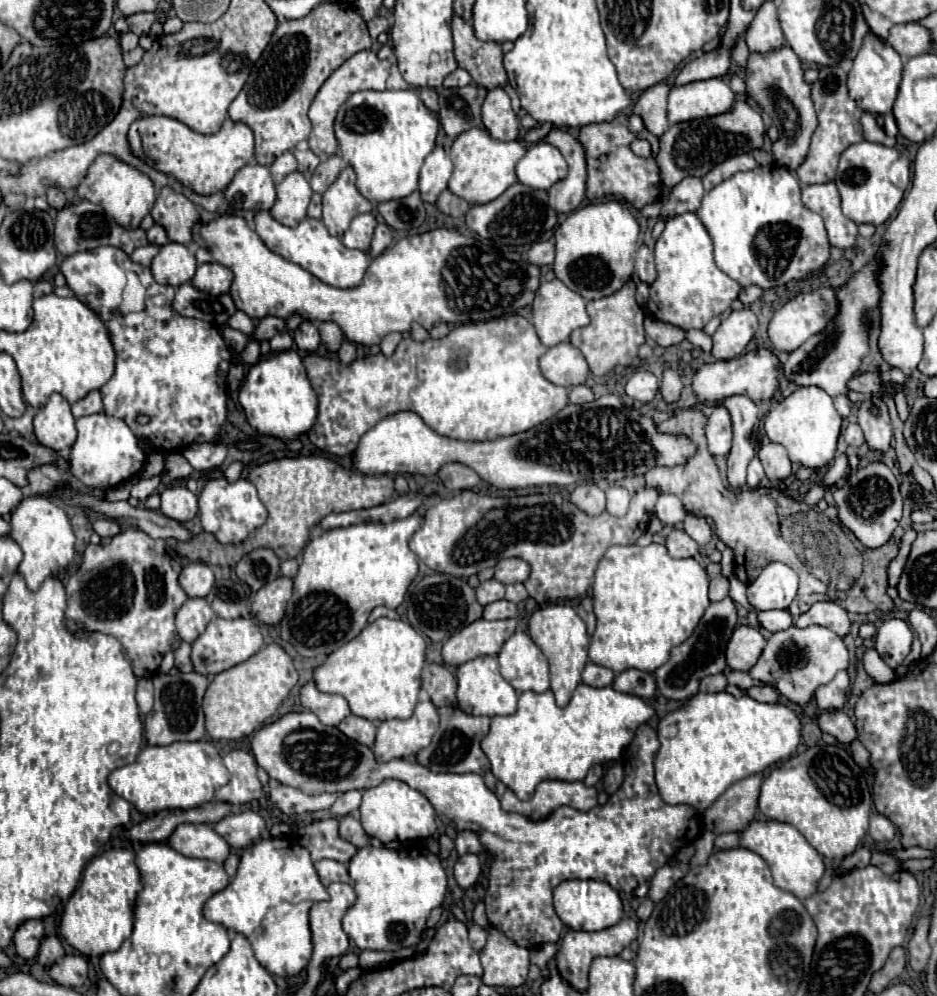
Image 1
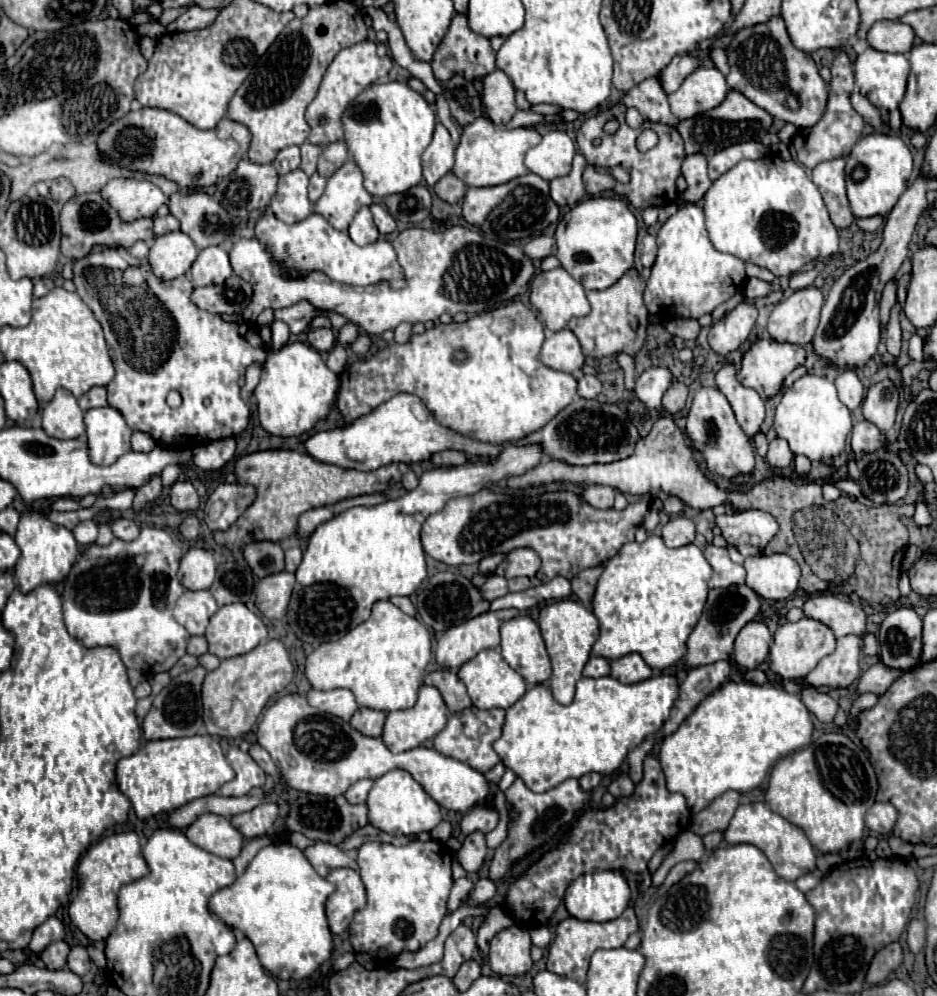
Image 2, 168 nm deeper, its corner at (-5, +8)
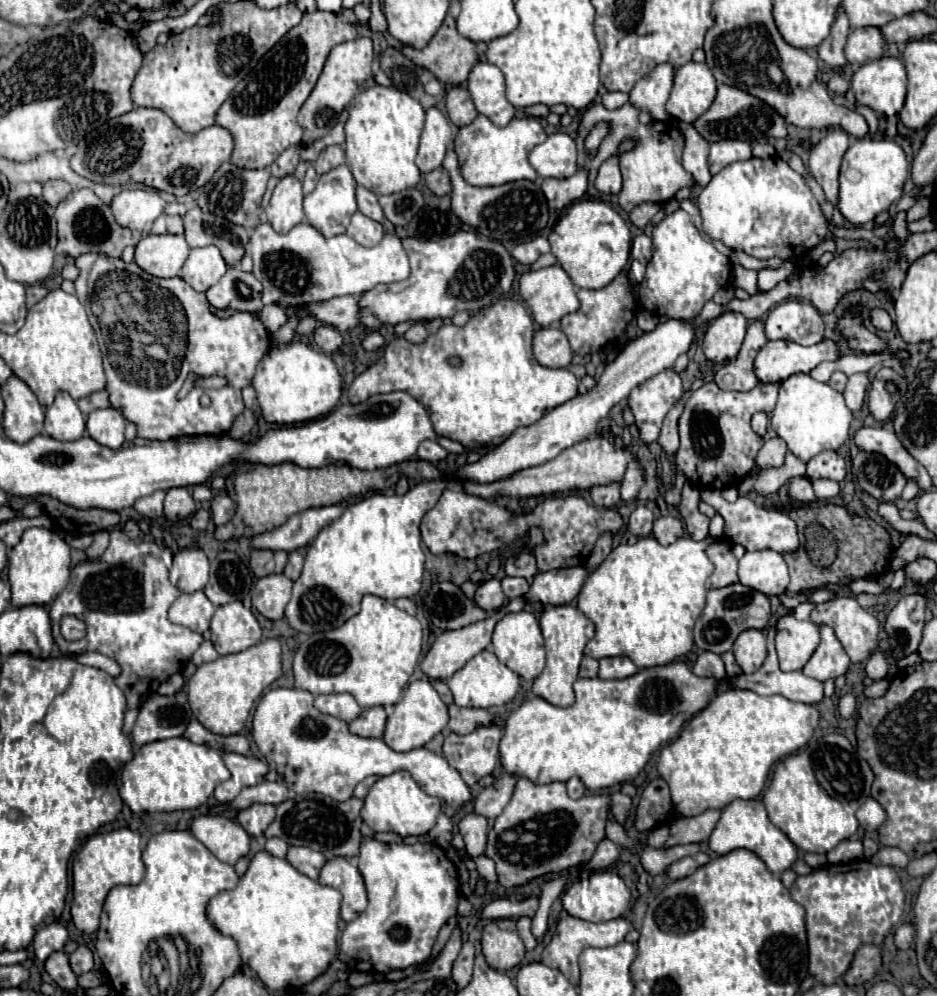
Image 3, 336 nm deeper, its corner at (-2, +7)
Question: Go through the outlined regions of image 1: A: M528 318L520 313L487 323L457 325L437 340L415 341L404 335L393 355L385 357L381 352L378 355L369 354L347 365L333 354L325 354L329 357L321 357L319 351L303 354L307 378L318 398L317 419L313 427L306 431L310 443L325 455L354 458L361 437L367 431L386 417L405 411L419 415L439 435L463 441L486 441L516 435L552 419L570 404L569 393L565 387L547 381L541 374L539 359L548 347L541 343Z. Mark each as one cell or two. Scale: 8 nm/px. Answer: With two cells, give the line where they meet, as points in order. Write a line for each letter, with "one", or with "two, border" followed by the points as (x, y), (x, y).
A: one

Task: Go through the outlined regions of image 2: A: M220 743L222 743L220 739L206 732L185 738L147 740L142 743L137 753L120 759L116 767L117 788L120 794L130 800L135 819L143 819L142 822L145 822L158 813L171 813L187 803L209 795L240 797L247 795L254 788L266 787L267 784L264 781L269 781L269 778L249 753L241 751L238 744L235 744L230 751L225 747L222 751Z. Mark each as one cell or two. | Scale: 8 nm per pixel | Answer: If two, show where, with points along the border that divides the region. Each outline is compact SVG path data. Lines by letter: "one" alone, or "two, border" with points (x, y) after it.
A: two, border (226, 749), (225, 757), (233, 770), (234, 776), (218, 790), (219, 793)

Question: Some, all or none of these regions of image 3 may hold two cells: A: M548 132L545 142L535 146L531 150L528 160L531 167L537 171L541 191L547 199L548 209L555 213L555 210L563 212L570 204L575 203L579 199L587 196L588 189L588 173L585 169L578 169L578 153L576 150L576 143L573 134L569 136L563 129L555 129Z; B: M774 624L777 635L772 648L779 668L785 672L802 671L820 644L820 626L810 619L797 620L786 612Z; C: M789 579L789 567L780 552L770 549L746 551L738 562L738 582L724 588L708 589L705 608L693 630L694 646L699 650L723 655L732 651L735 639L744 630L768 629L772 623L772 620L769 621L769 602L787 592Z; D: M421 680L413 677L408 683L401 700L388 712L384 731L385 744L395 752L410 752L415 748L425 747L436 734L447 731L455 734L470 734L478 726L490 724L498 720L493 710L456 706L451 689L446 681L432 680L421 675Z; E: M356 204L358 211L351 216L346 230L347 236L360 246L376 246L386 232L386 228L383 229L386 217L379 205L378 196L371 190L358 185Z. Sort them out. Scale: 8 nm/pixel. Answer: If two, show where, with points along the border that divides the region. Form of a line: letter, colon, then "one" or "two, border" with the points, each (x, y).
A: two, border (578, 169), (567, 177), (545, 177), (540, 180)
B: one
C: two, border (738, 582), (753, 587), (772, 598)
D: two, border (430, 679), (430, 684), (447, 709), (448, 721), (446, 729)
E: two, border (357, 211), (370, 217), (383, 224)

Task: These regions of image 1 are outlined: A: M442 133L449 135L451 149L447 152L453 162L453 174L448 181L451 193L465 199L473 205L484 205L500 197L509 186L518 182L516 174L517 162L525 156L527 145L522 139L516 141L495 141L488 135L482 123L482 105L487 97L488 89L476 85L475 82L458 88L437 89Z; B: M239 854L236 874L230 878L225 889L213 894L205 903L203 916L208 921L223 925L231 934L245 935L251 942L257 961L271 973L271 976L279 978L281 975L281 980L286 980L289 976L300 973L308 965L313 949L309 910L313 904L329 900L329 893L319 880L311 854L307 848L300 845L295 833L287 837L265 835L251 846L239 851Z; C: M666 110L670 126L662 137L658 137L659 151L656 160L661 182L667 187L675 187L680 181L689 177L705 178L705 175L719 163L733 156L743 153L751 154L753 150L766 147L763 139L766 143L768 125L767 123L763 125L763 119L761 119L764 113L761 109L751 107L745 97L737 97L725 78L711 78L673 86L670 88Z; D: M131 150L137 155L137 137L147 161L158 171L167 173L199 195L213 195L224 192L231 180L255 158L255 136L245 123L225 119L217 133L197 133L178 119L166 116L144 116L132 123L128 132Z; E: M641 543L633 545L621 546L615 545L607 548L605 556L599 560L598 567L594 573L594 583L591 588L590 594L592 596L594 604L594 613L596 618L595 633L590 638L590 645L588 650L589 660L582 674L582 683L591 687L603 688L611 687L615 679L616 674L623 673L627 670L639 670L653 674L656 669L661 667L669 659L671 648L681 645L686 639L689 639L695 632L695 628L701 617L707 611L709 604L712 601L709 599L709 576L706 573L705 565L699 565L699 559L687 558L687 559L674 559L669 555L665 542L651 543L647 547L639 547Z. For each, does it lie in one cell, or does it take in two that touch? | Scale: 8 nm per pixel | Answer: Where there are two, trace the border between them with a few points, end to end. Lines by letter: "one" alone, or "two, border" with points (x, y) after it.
A: two, border (483, 128), (473, 126), (461, 132), (450, 141)
B: one
C: two, border (737, 97), (730, 108), (721, 114), (692, 118), (670, 124)
D: one
E: two, border (589, 660), (607, 666), (616, 673)

